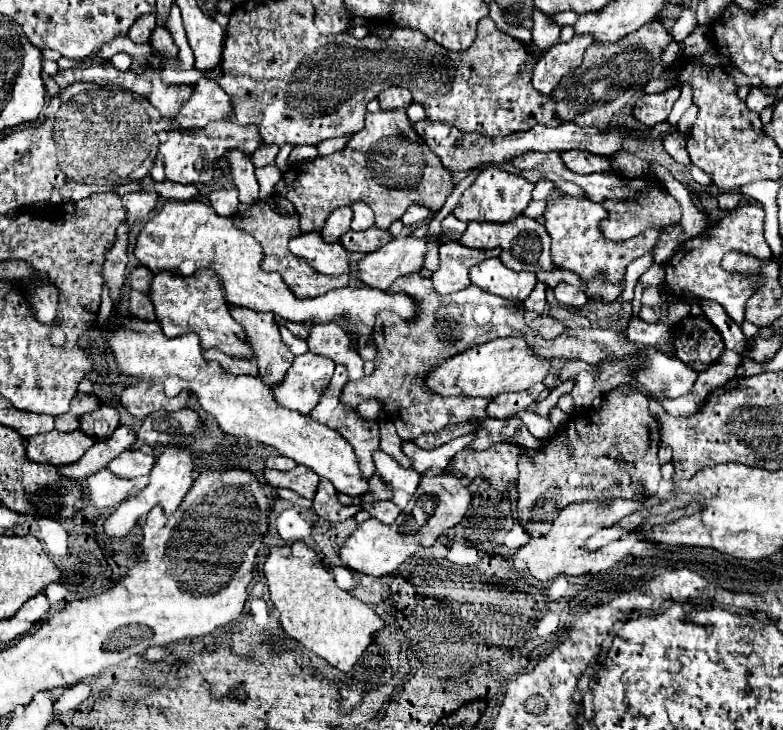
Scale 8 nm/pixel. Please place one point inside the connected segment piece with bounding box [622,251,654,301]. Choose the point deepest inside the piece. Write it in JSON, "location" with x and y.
{"location":[638,266]}

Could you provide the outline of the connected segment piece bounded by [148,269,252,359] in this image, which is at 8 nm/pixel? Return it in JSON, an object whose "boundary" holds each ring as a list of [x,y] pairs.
{"boundary":[[[200,269],[190,277],[154,275],[148,295],[152,299],[156,319],[164,335],[178,337],[184,333],[196,333],[200,337],[200,345],[204,351],[218,349],[228,357],[252,357],[252,351],[244,337],[244,329],[230,317],[220,277],[214,271]]]}

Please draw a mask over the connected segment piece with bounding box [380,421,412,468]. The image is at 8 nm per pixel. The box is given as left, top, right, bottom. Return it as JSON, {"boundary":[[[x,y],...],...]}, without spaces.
{"boundary":[[[382,421],[380,423],[380,449],[388,453],[404,468],[409,468],[412,462],[401,450],[402,440],[396,435],[396,429],[392,427],[392,421]]]}

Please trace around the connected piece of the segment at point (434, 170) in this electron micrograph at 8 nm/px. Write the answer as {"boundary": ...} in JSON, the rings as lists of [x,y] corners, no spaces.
{"boundary":[[[380,109],[376,113],[366,113],[364,129],[350,137],[344,151],[290,165],[276,183],[274,195],[288,197],[294,203],[300,217],[298,227],[302,233],[308,233],[320,231],[332,209],[354,201],[364,201],[376,215],[376,227],[388,229],[412,203],[424,205],[430,211],[440,211],[452,189],[452,175],[444,171],[440,159],[436,159],[430,147],[412,129],[406,109]]]}

